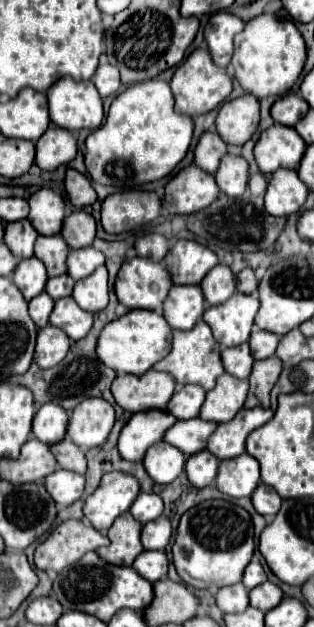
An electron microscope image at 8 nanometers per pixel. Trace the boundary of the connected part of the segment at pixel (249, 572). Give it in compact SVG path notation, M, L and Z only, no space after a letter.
M258 561L248 563L248 567L246 567L246 571L244 571L244 579L242 579L244 587L246 587L246 589L254 589L256 585L260 585L260 583L264 583L264 581L266 581L266 573L264 573L262 565L260 565Z

